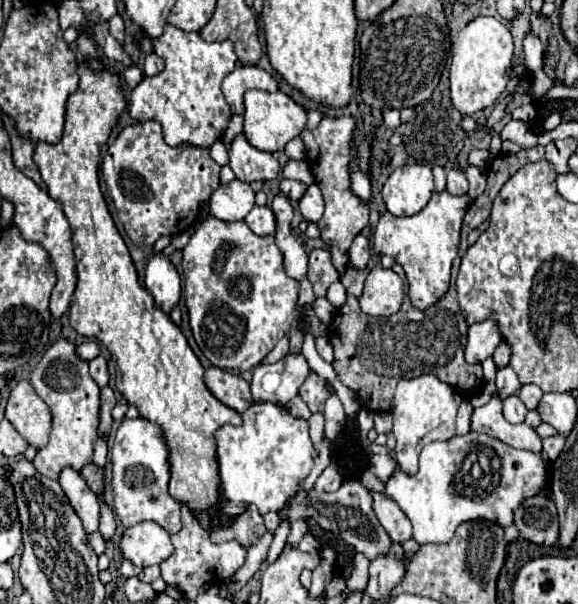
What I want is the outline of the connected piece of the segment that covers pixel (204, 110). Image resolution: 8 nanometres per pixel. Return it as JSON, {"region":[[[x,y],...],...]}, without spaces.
{"region":[[[166,24],[164,34],[154,42],[154,52],[164,58],[166,70],[158,76],[146,76],[130,96],[132,120],[154,120],[164,128],[168,146],[198,146],[210,148],[224,136],[230,122],[230,108],[222,98],[220,84],[236,68],[236,54],[232,42],[204,42],[198,32],[184,32]]]}

